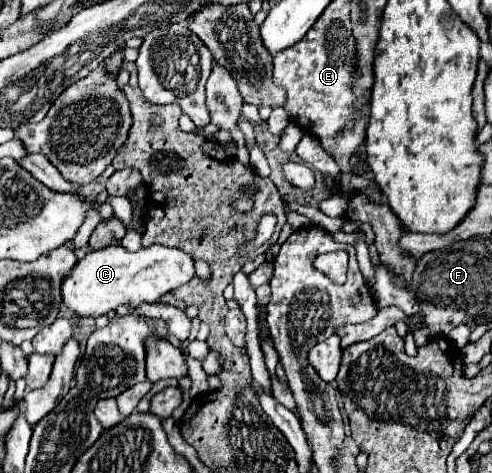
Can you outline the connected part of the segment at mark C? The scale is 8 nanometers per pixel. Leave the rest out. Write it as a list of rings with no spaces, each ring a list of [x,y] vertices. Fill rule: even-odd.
[[[154,244],[138,252],[128,252],[122,246],[108,246],[102,250],[90,250],[74,264],[62,280],[62,304],[78,316],[98,318],[116,310],[120,304],[136,308],[142,302],[156,302],[162,294],[182,286],[192,276],[194,260],[182,250]]]

